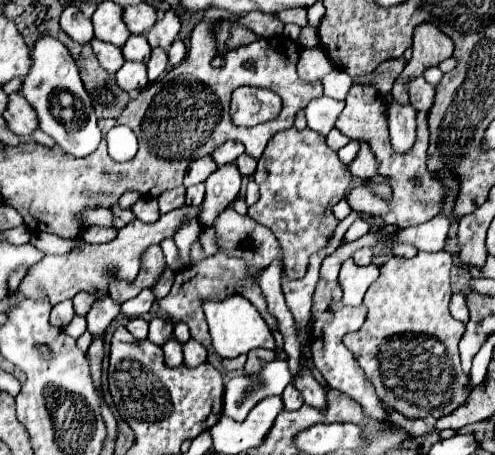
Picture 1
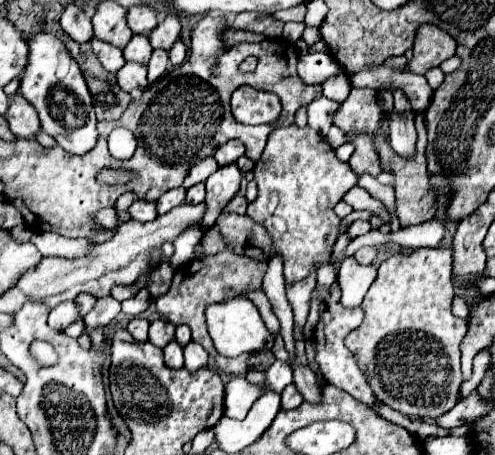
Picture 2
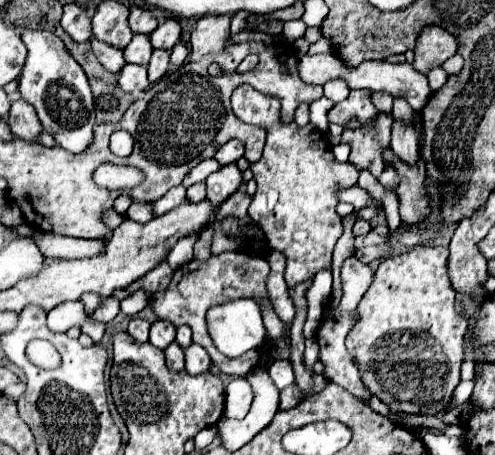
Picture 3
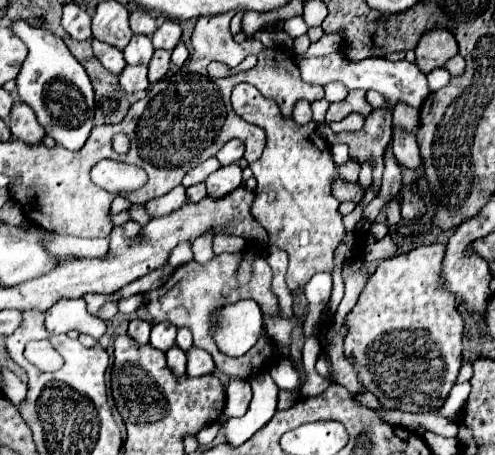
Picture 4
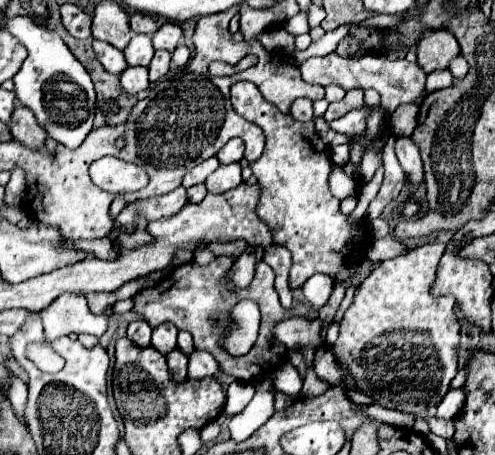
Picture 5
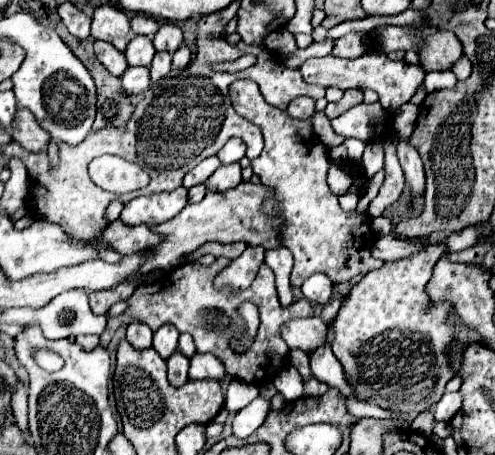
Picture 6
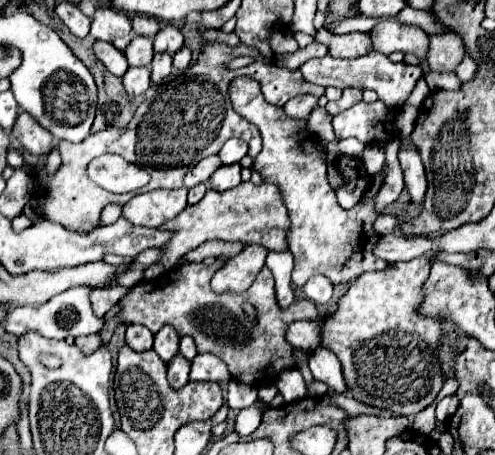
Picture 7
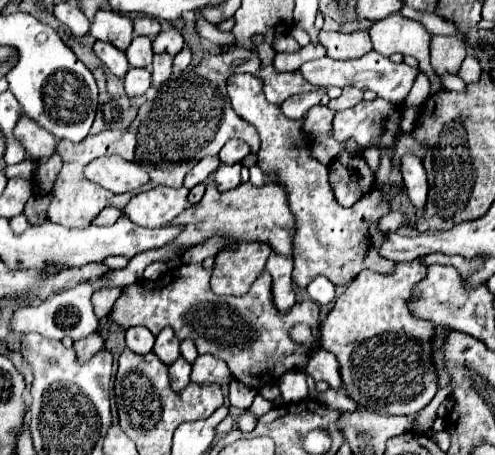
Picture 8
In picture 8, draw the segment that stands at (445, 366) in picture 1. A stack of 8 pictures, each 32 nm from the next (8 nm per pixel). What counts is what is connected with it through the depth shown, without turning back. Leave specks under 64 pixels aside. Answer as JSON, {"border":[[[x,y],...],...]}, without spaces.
{"border":[[[416,258],[396,264],[390,274],[360,272],[320,324],[320,344],[340,362],[344,392],[368,410],[414,416],[438,392],[438,372],[432,362],[436,324],[414,318],[408,308],[414,286],[426,278],[426,270],[428,266]]]}

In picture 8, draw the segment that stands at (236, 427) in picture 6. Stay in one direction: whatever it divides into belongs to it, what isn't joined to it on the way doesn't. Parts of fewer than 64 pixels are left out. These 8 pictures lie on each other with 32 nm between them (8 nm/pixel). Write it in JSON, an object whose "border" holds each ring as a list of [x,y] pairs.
{"border":[[[244,410],[244,412],[238,416],[236,424],[238,424],[238,430],[240,430],[240,432],[248,434],[248,432],[252,432],[252,430],[256,428],[256,424],[258,424],[258,416],[252,414],[250,410]]]}

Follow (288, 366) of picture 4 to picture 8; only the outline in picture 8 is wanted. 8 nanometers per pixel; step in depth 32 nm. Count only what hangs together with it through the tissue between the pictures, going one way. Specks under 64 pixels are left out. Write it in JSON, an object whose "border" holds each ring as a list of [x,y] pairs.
{"border":[[[300,370],[286,372],[286,374],[278,380],[278,388],[280,388],[280,394],[282,394],[284,402],[298,402],[298,400],[308,398],[306,376],[304,376]]]}

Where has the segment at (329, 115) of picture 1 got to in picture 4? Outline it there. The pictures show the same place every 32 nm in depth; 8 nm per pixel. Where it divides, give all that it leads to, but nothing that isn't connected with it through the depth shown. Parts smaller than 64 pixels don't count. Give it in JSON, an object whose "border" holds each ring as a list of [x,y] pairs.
{"border":[[[326,98],[312,102],[312,122],[316,122],[316,124],[326,124],[324,116],[326,116],[328,106],[330,106],[330,102],[328,102]]]}

